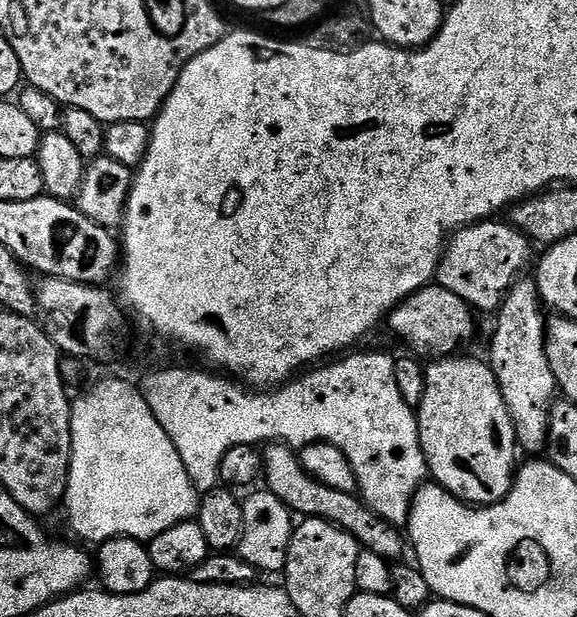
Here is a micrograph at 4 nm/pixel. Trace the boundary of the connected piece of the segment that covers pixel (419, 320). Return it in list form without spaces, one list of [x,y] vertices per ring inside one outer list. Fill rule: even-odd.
[[[433,282],[412,296],[407,296],[397,308],[392,309],[388,314],[386,324],[387,327],[392,327],[393,334],[408,347],[405,349],[411,355],[417,358],[425,358],[424,356],[432,356],[428,358],[452,358],[459,353],[456,351],[459,350],[460,344],[466,343],[471,338],[476,326],[475,318],[477,319],[471,304],[458,298],[458,294],[450,294],[450,290],[446,290],[440,284]]]

